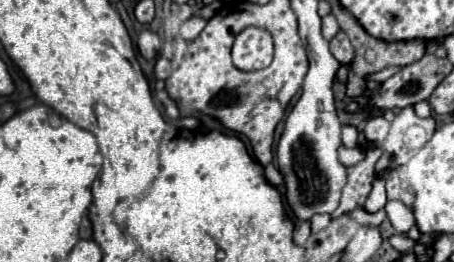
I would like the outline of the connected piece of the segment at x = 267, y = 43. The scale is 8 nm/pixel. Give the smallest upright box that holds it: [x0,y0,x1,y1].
[233,27,273,71]

